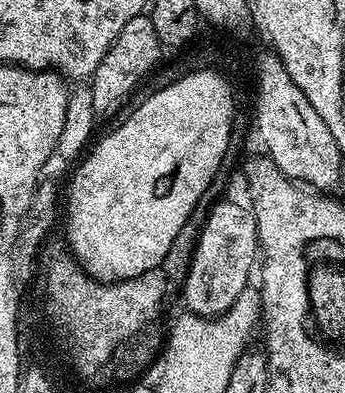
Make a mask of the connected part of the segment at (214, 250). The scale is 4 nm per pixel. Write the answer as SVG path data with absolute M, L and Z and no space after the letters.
M227 197L215 202L206 215L184 284L186 303L190 306L187 308L195 315L223 315L251 282L250 270L253 267L255 270L259 259L258 230L253 210L246 205L241 207Z

